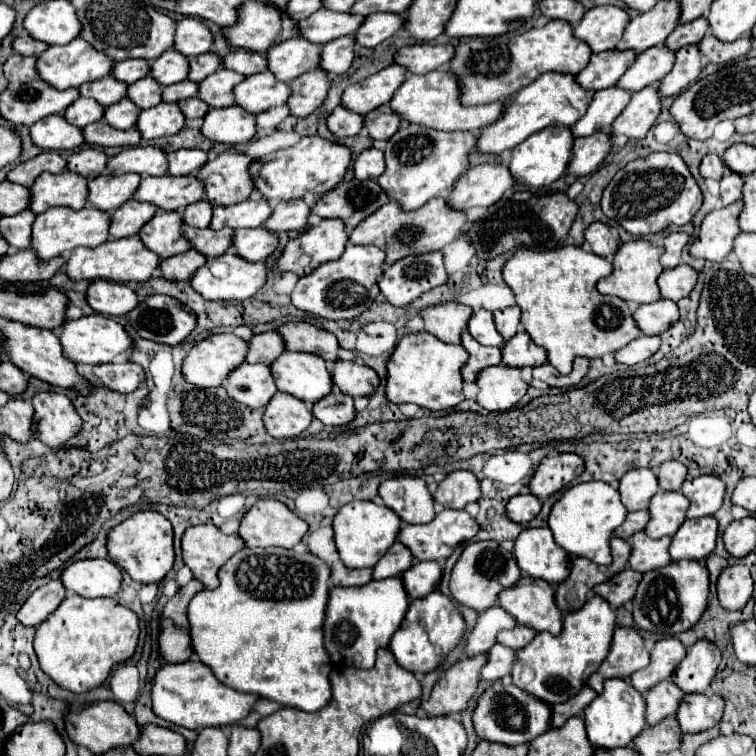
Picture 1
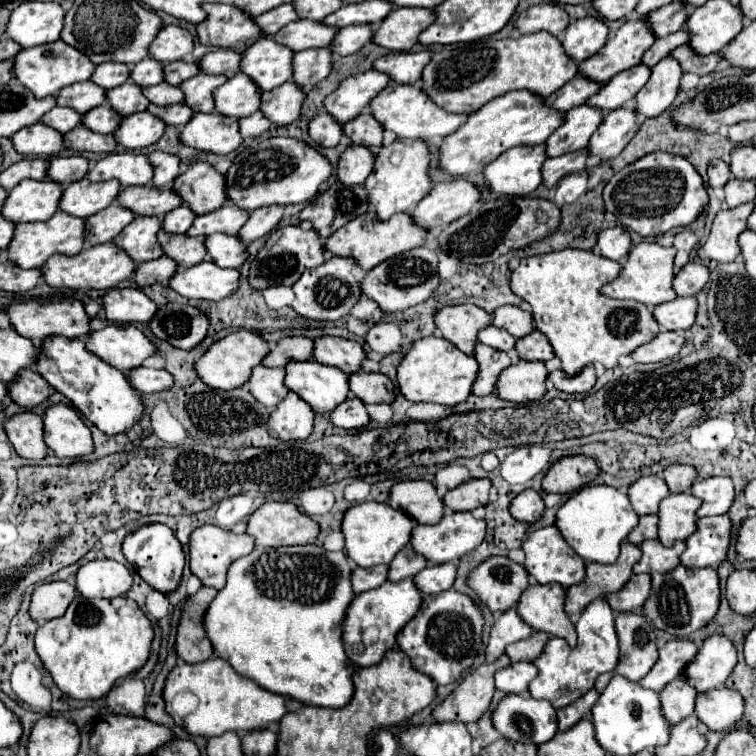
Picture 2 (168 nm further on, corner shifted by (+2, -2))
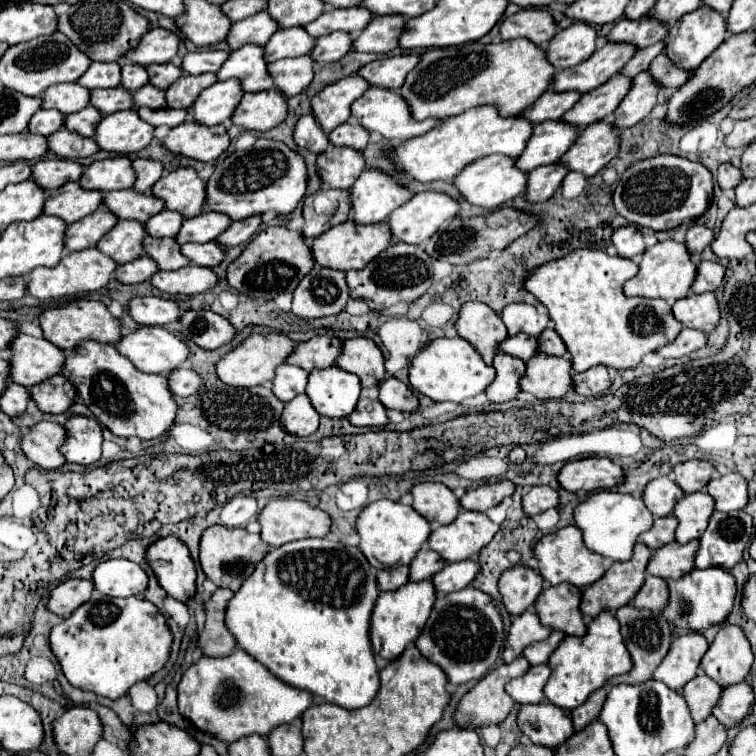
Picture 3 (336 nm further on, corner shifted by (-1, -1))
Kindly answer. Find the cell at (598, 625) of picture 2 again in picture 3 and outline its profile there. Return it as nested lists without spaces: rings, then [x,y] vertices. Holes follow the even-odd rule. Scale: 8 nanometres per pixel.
[[[601,611],[601,617],[589,623],[589,631],[585,637],[565,637],[561,641],[561,645],[549,659],[549,667],[553,673],[549,677],[549,683],[545,685],[545,697],[557,707],[575,709],[585,703],[585,699],[593,691],[601,689],[607,679],[631,671],[633,661],[619,633],[619,623],[615,615],[609,611]]]

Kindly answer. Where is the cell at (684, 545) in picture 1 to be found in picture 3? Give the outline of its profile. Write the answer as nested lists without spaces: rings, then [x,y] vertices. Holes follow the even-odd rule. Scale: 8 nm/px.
[[[715,511],[709,519],[707,531],[701,535],[695,567],[721,567],[731,571],[743,559],[743,551],[751,541],[751,535],[751,515],[747,515],[745,511]]]

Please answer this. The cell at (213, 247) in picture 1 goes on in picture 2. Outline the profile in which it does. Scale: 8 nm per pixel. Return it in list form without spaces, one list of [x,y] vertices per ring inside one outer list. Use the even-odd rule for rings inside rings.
[[[164,230],[158,232],[158,240],[160,246],[164,250],[166,256],[170,256],[172,260],[178,262],[178,266],[196,266],[204,260],[206,252],[206,236],[198,236],[198,238],[190,238],[188,234],[168,234]]]

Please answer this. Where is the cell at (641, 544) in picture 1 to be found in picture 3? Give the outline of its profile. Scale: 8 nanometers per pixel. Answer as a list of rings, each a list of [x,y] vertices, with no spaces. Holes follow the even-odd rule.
[[[693,539],[687,545],[677,541],[657,549],[653,559],[649,561],[647,573],[661,579],[679,579],[695,567],[695,553],[699,549],[699,541]]]

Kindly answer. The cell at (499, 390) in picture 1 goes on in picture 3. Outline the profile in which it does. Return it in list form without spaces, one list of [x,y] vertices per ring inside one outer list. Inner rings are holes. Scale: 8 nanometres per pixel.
[[[545,353],[537,359],[529,359],[521,389],[533,393],[539,399],[561,399],[573,389],[571,361],[563,357],[549,357]]]

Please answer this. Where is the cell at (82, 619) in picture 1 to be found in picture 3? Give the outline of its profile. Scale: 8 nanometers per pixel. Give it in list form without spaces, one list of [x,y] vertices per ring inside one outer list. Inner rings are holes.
[[[93,591],[91,601],[83,603],[83,607],[79,607],[63,623],[55,625],[51,631],[51,649],[55,657],[59,659],[69,683],[79,689],[87,689],[109,699],[119,699],[127,695],[127,691],[135,683],[145,681],[157,671],[161,671],[169,659],[171,645],[173,645],[173,633],[165,617],[161,615],[161,611],[151,601],[143,597],[117,599],[117,597],[101,595],[99,591]]]

